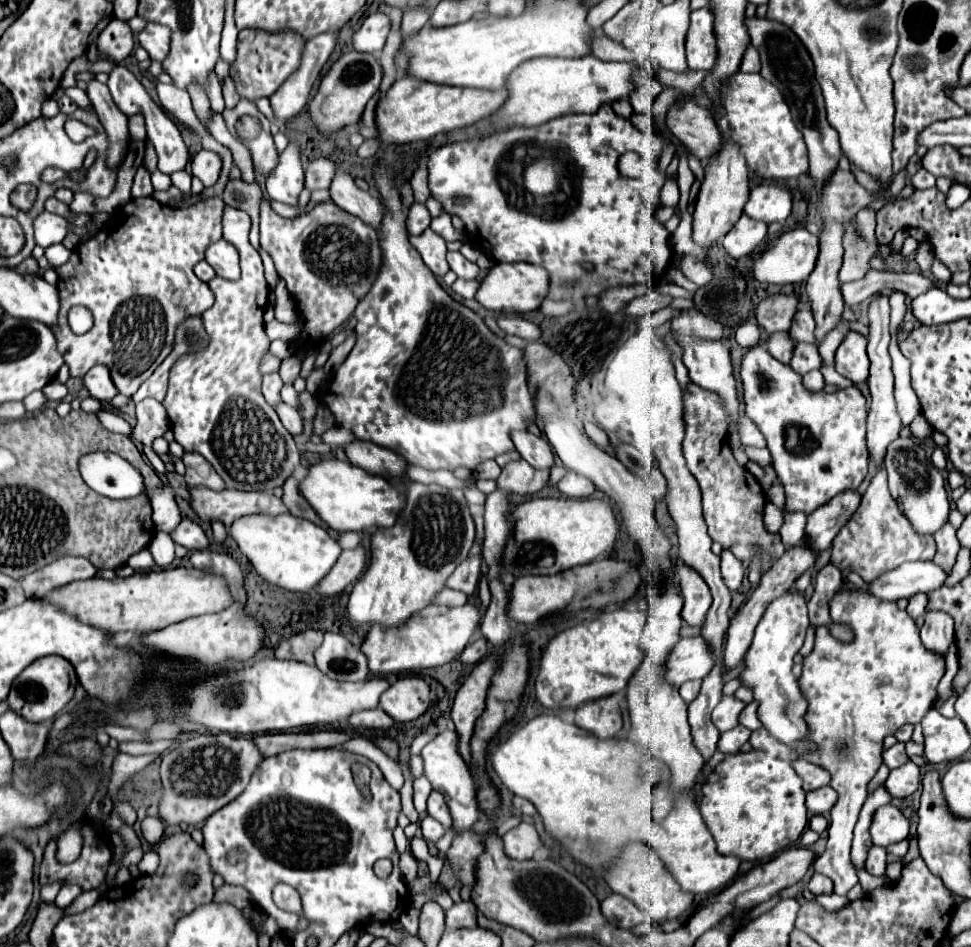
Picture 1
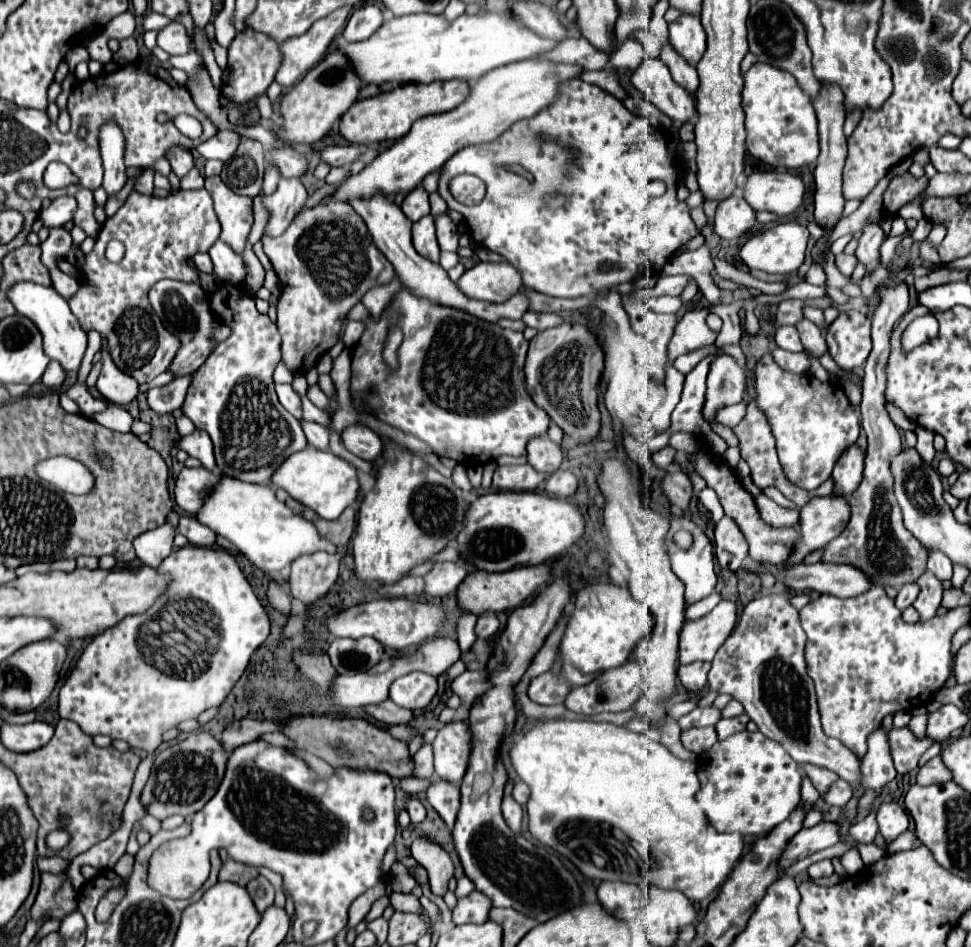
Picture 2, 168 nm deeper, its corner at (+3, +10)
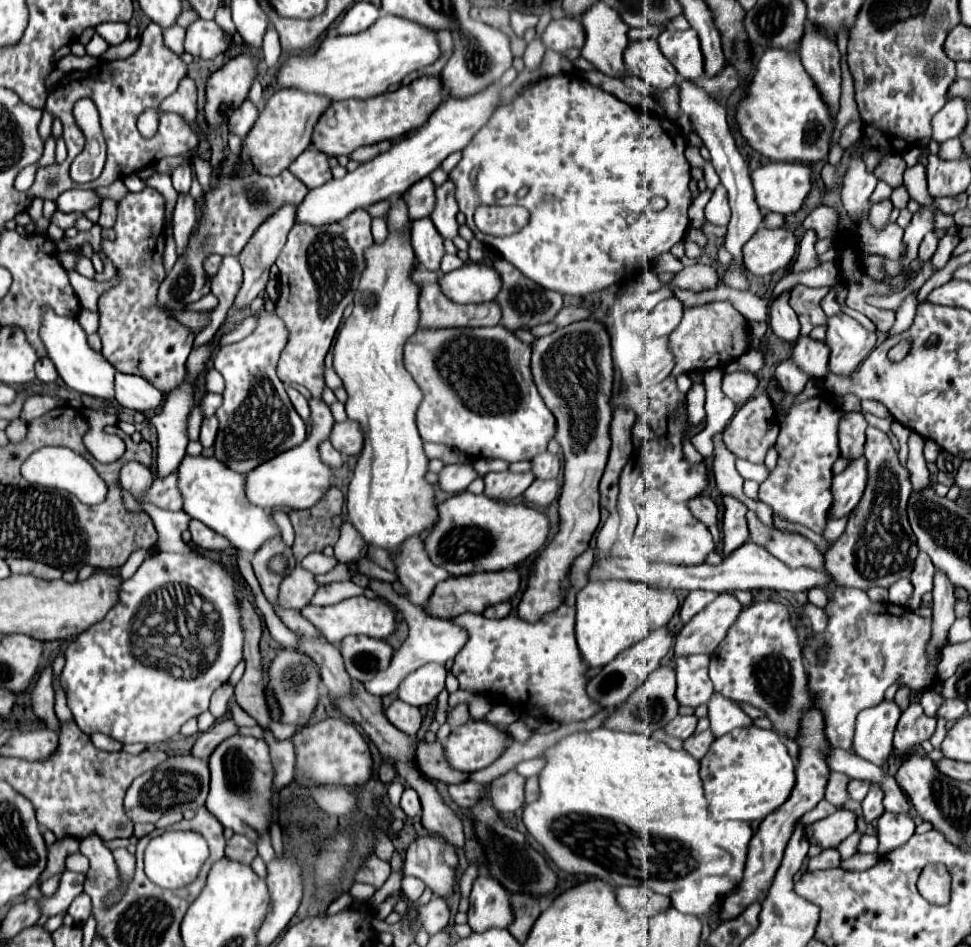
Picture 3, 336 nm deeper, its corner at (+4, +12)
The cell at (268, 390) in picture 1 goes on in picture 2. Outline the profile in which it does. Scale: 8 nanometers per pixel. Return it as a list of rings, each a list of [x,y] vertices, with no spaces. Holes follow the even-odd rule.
[[[275,384],[275,392],[277,392],[277,398],[279,398],[281,406],[287,412],[291,412],[295,418],[301,418],[301,398],[291,388],[291,384]]]

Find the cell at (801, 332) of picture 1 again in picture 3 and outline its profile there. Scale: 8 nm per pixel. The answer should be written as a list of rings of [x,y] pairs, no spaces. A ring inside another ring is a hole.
[[[800,336],[790,360],[794,360],[794,364],[798,364],[798,368],[802,368],[810,380],[822,380],[828,374],[828,354],[830,352],[824,342]]]

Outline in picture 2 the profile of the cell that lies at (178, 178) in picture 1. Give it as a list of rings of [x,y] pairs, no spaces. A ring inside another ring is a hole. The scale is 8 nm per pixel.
[[[191,168],[191,172],[185,174],[185,178],[181,178],[181,188],[201,188],[203,186],[203,176],[199,174],[197,168]]]

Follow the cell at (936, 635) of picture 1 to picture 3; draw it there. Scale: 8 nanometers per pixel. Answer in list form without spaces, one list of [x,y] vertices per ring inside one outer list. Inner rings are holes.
[[[920,552],[920,554],[918,554],[918,560],[914,562],[912,576],[910,576],[910,580],[912,580],[912,584],[914,584],[914,594],[912,594],[912,598],[906,602],[906,608],[916,610],[916,608],[920,606],[922,594],[932,592],[934,574],[936,574],[934,564],[930,564],[930,558],[928,558],[924,552]]]

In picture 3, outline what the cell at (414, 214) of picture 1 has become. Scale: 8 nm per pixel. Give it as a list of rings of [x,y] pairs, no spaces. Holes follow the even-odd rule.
[[[426,176],[422,182],[416,182],[408,192],[406,192],[408,208],[410,208],[410,218],[426,218],[434,210],[434,182],[430,176]]]

